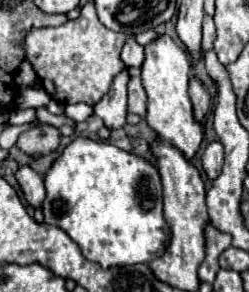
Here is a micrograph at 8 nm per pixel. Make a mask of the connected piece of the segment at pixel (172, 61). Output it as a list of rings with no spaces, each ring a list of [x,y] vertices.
[[[160,34],[156,40],[146,44],[144,54],[146,56],[142,62],[140,78],[142,78],[142,86],[148,94],[146,122],[162,140],[176,146],[186,158],[192,158],[202,142],[202,126],[194,120],[192,104],[188,98],[188,80],[192,74],[188,54],[168,34]]]

